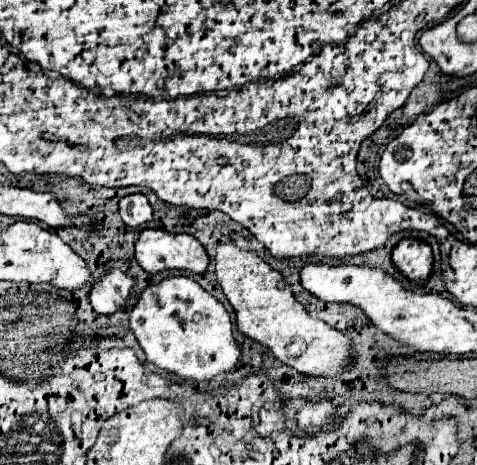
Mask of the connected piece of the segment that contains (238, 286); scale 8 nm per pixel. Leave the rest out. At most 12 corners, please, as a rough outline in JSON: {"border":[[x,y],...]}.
{"border":[[232,241],[216,277],[240,333],[302,375],[336,377],[350,339]]}

